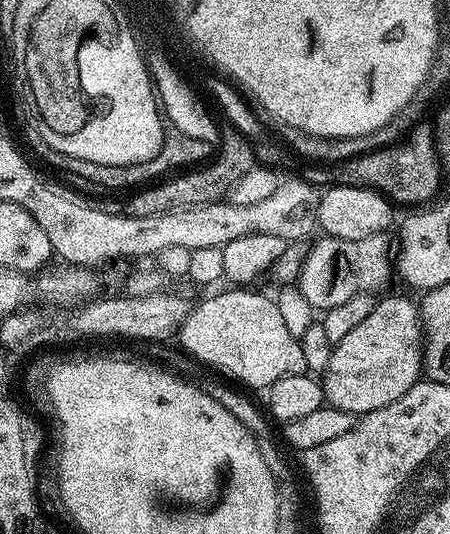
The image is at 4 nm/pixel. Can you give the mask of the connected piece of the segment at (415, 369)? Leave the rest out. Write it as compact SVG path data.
M388 296L385 300L382 298L376 300L374 310L370 310L370 315L364 321L354 326L354 330L350 330L350 334L346 334L346 338L342 338L342 342L335 344L332 350L332 356L329 364L325 366L322 373L322 383L324 385L324 398L331 407L338 410L346 410L353 414L363 414L373 412L382 406L390 406L390 402L394 402L398 398L402 398L402 394L406 394L406 390L410 390L410 386L414 386L422 376L422 325L420 323L420 313L415 303L411 304L404 296Z

